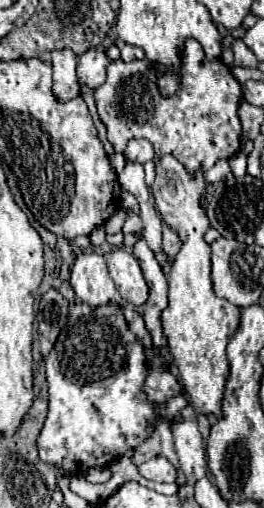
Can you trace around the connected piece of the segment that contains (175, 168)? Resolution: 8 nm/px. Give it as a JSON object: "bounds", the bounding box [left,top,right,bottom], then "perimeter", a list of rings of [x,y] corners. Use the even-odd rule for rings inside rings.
{"bounds":[150,156,240,418],"perimeter":[[[164,156],[156,162],[156,180],[150,188],[164,224],[174,228],[184,240],[184,246],[176,254],[168,274],[168,308],[162,314],[168,352],[172,356],[172,364],[180,372],[180,384],[184,386],[190,404],[200,414],[214,414],[216,418],[222,418],[222,398],[230,372],[226,344],[232,336],[232,330],[236,330],[240,308],[232,306],[224,298],[218,298],[212,290],[210,246],[204,242],[204,232],[208,230],[210,222],[200,206],[204,196],[204,178],[202,172],[190,176],[180,162],[176,162],[172,156]]]}

